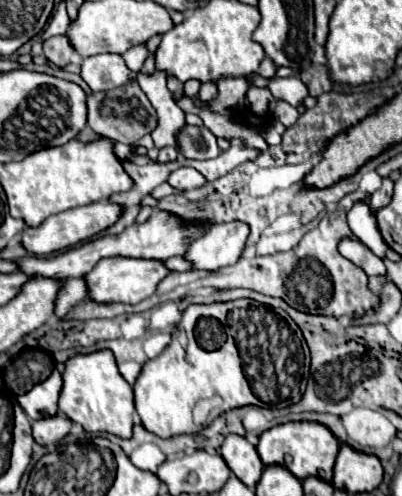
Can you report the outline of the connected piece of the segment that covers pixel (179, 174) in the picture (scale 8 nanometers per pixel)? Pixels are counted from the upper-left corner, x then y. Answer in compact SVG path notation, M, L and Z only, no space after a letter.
M180 167L176 169L170 177L168 177L168 183L178 189L178 191L188 191L188 189L198 189L206 183L206 179L192 167Z

